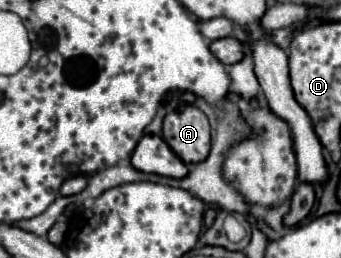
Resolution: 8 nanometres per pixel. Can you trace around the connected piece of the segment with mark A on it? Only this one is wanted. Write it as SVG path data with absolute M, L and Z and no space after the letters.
M188 104L164 118L164 140L186 162L202 162L210 152L210 124L206 114Z

